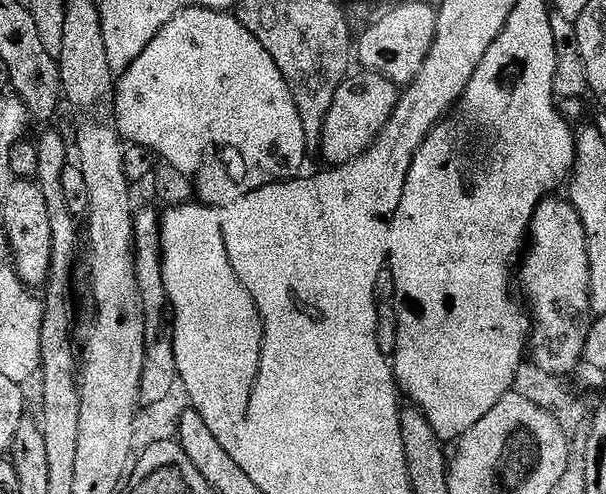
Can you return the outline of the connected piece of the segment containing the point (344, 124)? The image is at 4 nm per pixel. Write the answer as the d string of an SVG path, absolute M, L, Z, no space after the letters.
M366 70L348 75L333 98L333 106L325 118L321 138L321 156L331 166L348 164L362 156L389 122L399 97L398 87L381 74Z

